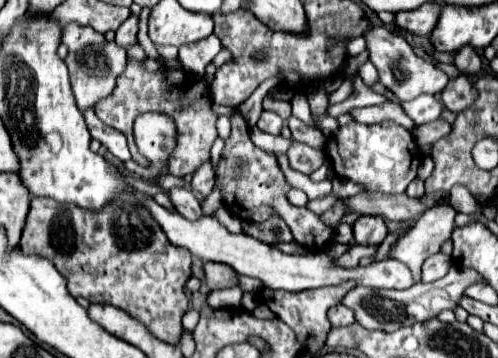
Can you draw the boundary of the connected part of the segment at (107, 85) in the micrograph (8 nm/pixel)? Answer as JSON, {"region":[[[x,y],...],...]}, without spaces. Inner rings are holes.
{"region":[[[67,24],[63,28],[61,44],[67,46],[65,64],[69,68],[71,88],[73,88],[77,106],[79,110],[93,108],[99,100],[103,100],[105,96],[109,96],[109,92],[113,92],[117,78],[123,74],[127,64],[125,48],[117,46],[117,42],[107,42],[105,34],[101,32],[97,34],[93,28],[81,28],[77,24]]]}

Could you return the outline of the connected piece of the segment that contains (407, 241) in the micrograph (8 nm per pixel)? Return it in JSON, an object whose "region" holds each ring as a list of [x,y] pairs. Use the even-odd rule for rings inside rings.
{"region":[[[437,204],[417,218],[417,222],[391,248],[391,258],[409,266],[413,280],[421,280],[421,266],[427,256],[439,252],[441,244],[453,232],[455,210],[449,204]]]}

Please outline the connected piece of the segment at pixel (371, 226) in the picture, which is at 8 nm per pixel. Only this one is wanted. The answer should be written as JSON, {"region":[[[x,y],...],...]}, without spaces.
{"region":[[[359,216],[353,224],[353,240],[361,246],[379,246],[387,232],[389,230],[381,216]]]}

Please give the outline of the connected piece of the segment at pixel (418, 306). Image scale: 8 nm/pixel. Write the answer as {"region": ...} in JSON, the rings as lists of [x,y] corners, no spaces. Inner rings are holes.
{"region":[[[451,266],[449,274],[445,278],[431,282],[431,284],[419,282],[419,284],[413,284],[411,288],[405,288],[405,290],[377,290],[377,288],[357,286],[345,294],[343,304],[347,308],[353,308],[355,320],[361,326],[365,326],[369,330],[395,332],[397,328],[437,318],[443,310],[455,310],[459,306],[459,296],[463,294],[463,290],[469,284],[473,284],[473,280],[481,280],[481,276],[477,272],[473,272],[471,268]]]}

